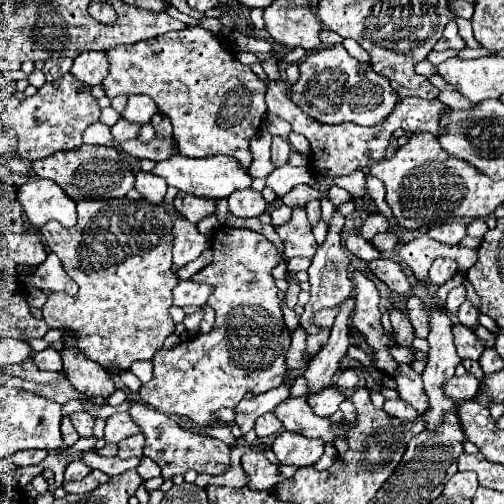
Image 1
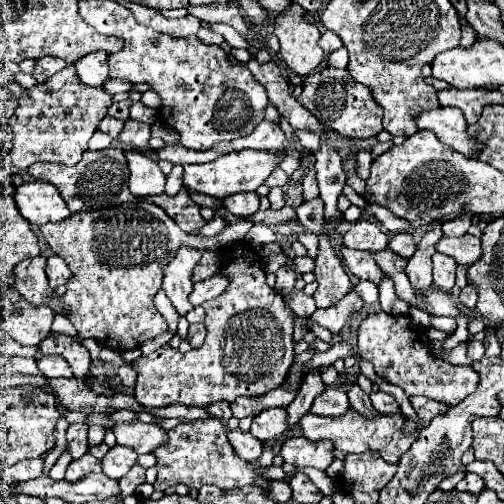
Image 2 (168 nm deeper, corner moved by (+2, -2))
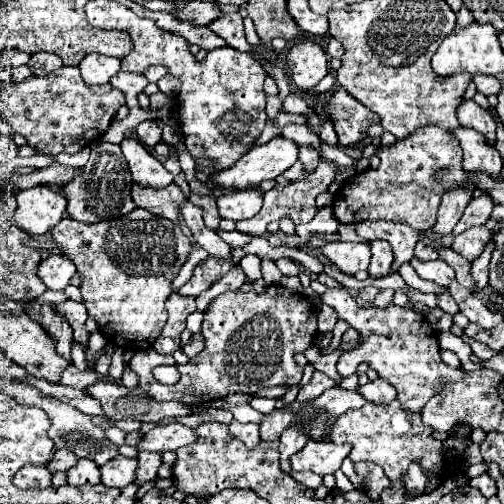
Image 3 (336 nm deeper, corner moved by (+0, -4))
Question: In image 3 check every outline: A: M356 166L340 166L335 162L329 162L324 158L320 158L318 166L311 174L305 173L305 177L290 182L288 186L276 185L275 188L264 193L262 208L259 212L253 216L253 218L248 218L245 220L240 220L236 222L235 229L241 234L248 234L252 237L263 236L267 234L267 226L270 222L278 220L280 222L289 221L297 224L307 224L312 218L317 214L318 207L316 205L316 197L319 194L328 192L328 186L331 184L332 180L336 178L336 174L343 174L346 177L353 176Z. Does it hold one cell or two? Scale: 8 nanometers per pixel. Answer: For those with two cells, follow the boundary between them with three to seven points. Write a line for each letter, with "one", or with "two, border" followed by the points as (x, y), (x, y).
A: one

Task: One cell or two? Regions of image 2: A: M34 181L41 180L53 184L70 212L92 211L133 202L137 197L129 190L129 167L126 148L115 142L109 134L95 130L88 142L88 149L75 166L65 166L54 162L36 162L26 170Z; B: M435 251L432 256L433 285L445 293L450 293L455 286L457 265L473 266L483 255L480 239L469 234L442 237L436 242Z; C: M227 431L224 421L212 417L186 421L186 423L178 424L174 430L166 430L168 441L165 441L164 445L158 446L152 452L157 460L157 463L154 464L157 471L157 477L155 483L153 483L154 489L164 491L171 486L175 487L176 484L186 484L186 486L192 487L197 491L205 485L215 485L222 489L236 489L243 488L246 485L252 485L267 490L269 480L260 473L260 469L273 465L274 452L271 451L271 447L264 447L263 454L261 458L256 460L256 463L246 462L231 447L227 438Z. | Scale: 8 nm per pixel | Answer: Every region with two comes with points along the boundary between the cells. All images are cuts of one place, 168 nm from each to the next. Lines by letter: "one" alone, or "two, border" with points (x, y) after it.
A: two, border (115, 142), (101, 149), (88, 149)
B: two, border (436, 252), (445, 253), (458, 263)
C: one

